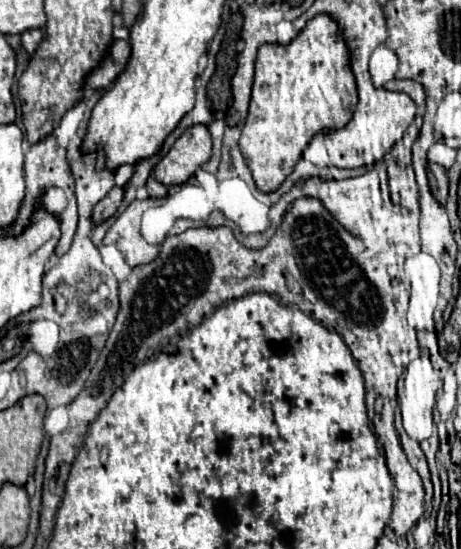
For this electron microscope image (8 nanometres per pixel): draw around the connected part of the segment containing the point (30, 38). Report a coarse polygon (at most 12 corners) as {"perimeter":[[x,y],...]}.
{"perimeter":[[26,30],[22,34],[28,54],[38,50],[44,32],[42,30]]}

